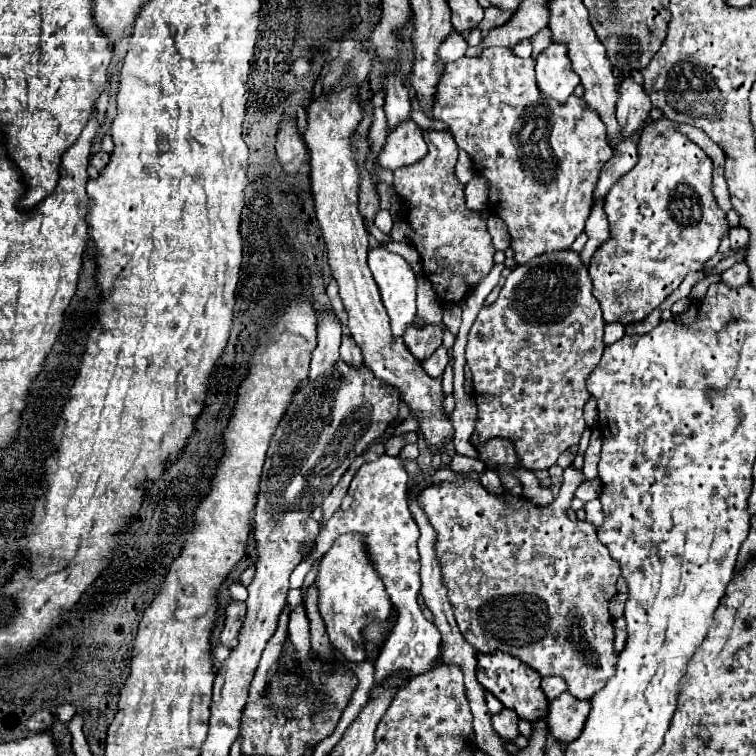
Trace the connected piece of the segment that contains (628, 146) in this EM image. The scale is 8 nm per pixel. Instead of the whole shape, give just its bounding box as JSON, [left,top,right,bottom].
[594,131,640,201]

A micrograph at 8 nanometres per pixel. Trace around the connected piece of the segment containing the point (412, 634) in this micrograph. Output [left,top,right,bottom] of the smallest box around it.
[290,455,440,681]

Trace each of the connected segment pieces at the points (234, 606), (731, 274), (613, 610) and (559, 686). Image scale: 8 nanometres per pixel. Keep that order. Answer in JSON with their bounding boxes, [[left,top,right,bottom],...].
[[220,601,246,649],[722,261,750,287],[608,593,626,619],[542,677,566,701]]

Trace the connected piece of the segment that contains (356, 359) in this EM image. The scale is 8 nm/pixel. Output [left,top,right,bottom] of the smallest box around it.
[340,331,362,367]

